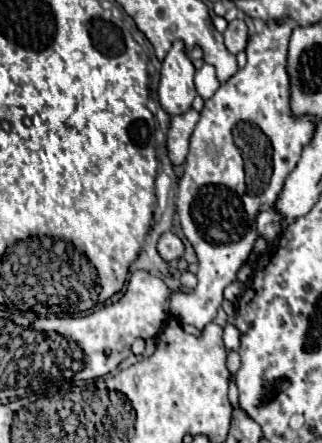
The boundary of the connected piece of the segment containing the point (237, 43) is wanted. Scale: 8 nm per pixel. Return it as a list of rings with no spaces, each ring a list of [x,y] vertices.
[[[234,19],[228,23],[228,29],[224,31],[224,45],[232,55],[238,55],[246,49],[248,41],[248,27],[242,19]]]

